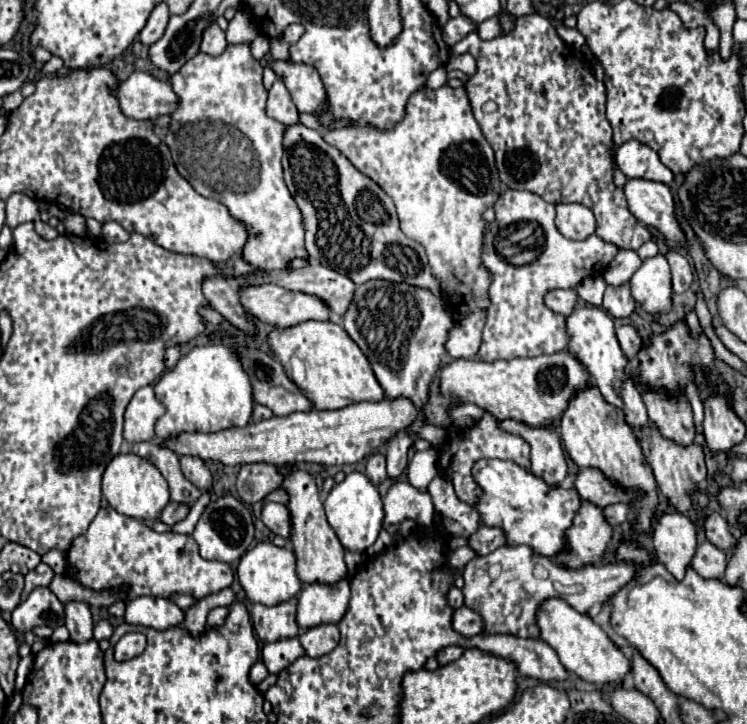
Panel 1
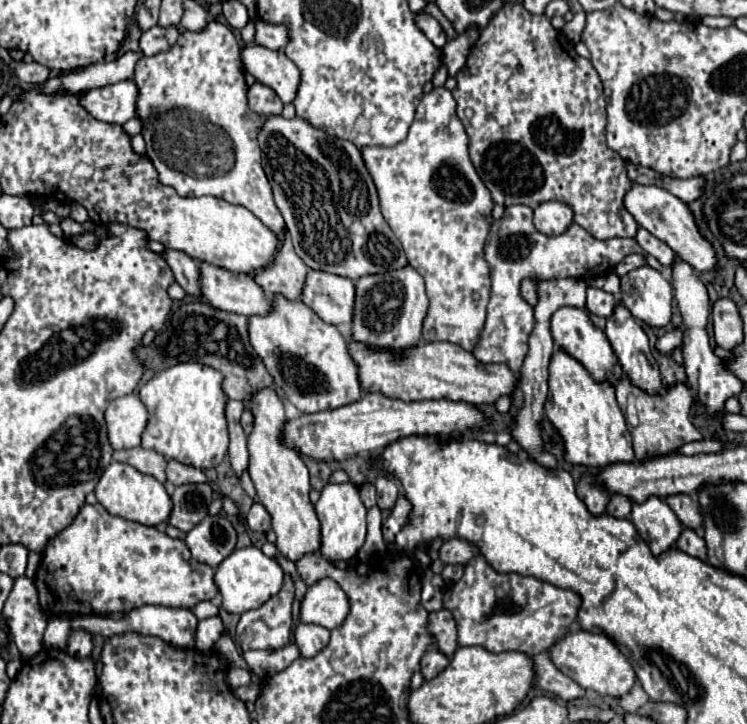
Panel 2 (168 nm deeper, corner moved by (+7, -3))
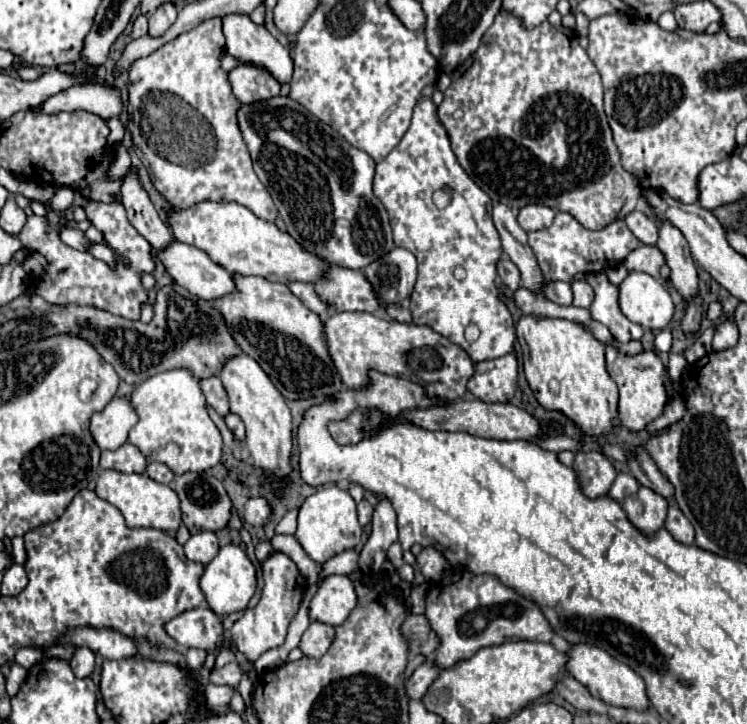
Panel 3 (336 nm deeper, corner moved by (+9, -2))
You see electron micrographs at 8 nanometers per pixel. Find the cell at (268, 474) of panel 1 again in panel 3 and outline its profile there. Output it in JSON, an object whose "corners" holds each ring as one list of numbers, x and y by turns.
{"corners":[[217,376,201,378,199,386,207,398,207,404,211,404,219,412,219,416,225,416,229,412,229,400,227,400,227,392,225,392,221,380]]}

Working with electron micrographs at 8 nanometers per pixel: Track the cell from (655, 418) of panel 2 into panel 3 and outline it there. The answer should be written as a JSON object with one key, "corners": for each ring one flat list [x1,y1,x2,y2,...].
{"corners":[[607,344,605,354,607,354,607,372,619,388,619,402,617,402,619,420,625,428,639,432,645,428,647,422,661,416,665,404,669,402,669,396,667,396,665,386,663,386,663,382,667,378,665,366,653,350,643,350,635,356,627,356,627,354,615,350,615,346]]}

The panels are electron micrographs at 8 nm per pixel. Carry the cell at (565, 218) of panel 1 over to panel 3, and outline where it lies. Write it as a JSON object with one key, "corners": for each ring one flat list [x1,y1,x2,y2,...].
{"corners":[[543,204,539,206,523,206,523,210,519,210,517,214,517,222,523,230,531,232,531,230,541,230,551,226,555,218,555,212]]}

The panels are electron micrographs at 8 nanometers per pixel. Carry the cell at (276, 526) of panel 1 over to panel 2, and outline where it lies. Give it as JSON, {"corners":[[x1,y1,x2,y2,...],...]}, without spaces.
{"corners":[[259,501,253,503,253,507,249,509,249,513,247,513,247,525,253,531,259,531,259,533,271,531,271,515,267,513,267,509]]}

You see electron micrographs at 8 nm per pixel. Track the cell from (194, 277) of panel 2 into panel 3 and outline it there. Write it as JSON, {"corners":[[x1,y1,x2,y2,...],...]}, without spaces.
{"corners":[[133,166,121,178,121,202,127,210,127,218,133,224,133,228,151,244,153,250,161,250,173,240,171,230,159,218]]}

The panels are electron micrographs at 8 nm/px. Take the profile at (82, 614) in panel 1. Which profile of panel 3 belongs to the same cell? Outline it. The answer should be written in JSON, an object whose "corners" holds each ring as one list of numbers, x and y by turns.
{"corners":[[83,646,75,652,75,656,71,658,69,664,71,664,71,670,77,678,87,678,87,676,91,676,91,672,95,668,95,656,89,648]]}

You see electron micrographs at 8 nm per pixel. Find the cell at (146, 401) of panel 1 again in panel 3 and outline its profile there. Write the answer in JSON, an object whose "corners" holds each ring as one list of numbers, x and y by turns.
{"corners":[[113,398,89,420,91,436,101,450,117,450,127,442,129,430,137,424,137,414,125,398]]}

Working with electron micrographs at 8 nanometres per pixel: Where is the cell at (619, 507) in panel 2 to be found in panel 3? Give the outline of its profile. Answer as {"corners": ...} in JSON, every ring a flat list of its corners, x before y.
{"corners":[[619,472,617,478,615,478,615,482,613,482,613,486,611,486,611,490,609,490,609,496,613,500,617,500,617,502,623,502,625,496,635,494,637,490,639,490,637,480,629,472]]}

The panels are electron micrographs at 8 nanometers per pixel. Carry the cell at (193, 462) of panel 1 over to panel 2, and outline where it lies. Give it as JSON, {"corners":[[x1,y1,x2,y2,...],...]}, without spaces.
{"corners":[[175,459,167,461,167,481,173,487,185,485,185,483,209,483,209,485,213,485,213,481,201,469,185,465,185,463,179,463]]}

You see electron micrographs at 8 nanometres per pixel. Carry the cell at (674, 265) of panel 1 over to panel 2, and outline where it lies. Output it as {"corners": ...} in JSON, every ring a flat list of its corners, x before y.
{"corners":[[639,227,639,231,637,231,637,243,641,245,641,249,645,251,645,253,649,253,649,255,653,255,663,267,673,267,673,263,675,263,675,253,671,251,671,247,667,247,663,241,659,241,657,237,653,237,649,231,645,231,645,229,641,229]]}

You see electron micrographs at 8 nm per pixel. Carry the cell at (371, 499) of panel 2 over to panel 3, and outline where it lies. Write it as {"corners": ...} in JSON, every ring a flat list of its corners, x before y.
{"corners":[[361,500,357,504,357,512,359,512,359,524,367,526,371,522,371,514,373,514,373,506,367,500]]}

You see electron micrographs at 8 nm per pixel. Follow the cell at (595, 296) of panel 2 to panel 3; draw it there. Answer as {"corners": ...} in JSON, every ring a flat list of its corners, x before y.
{"corners":[[573,280,571,290,573,290,573,306,589,308,593,300,593,288,585,280]]}

